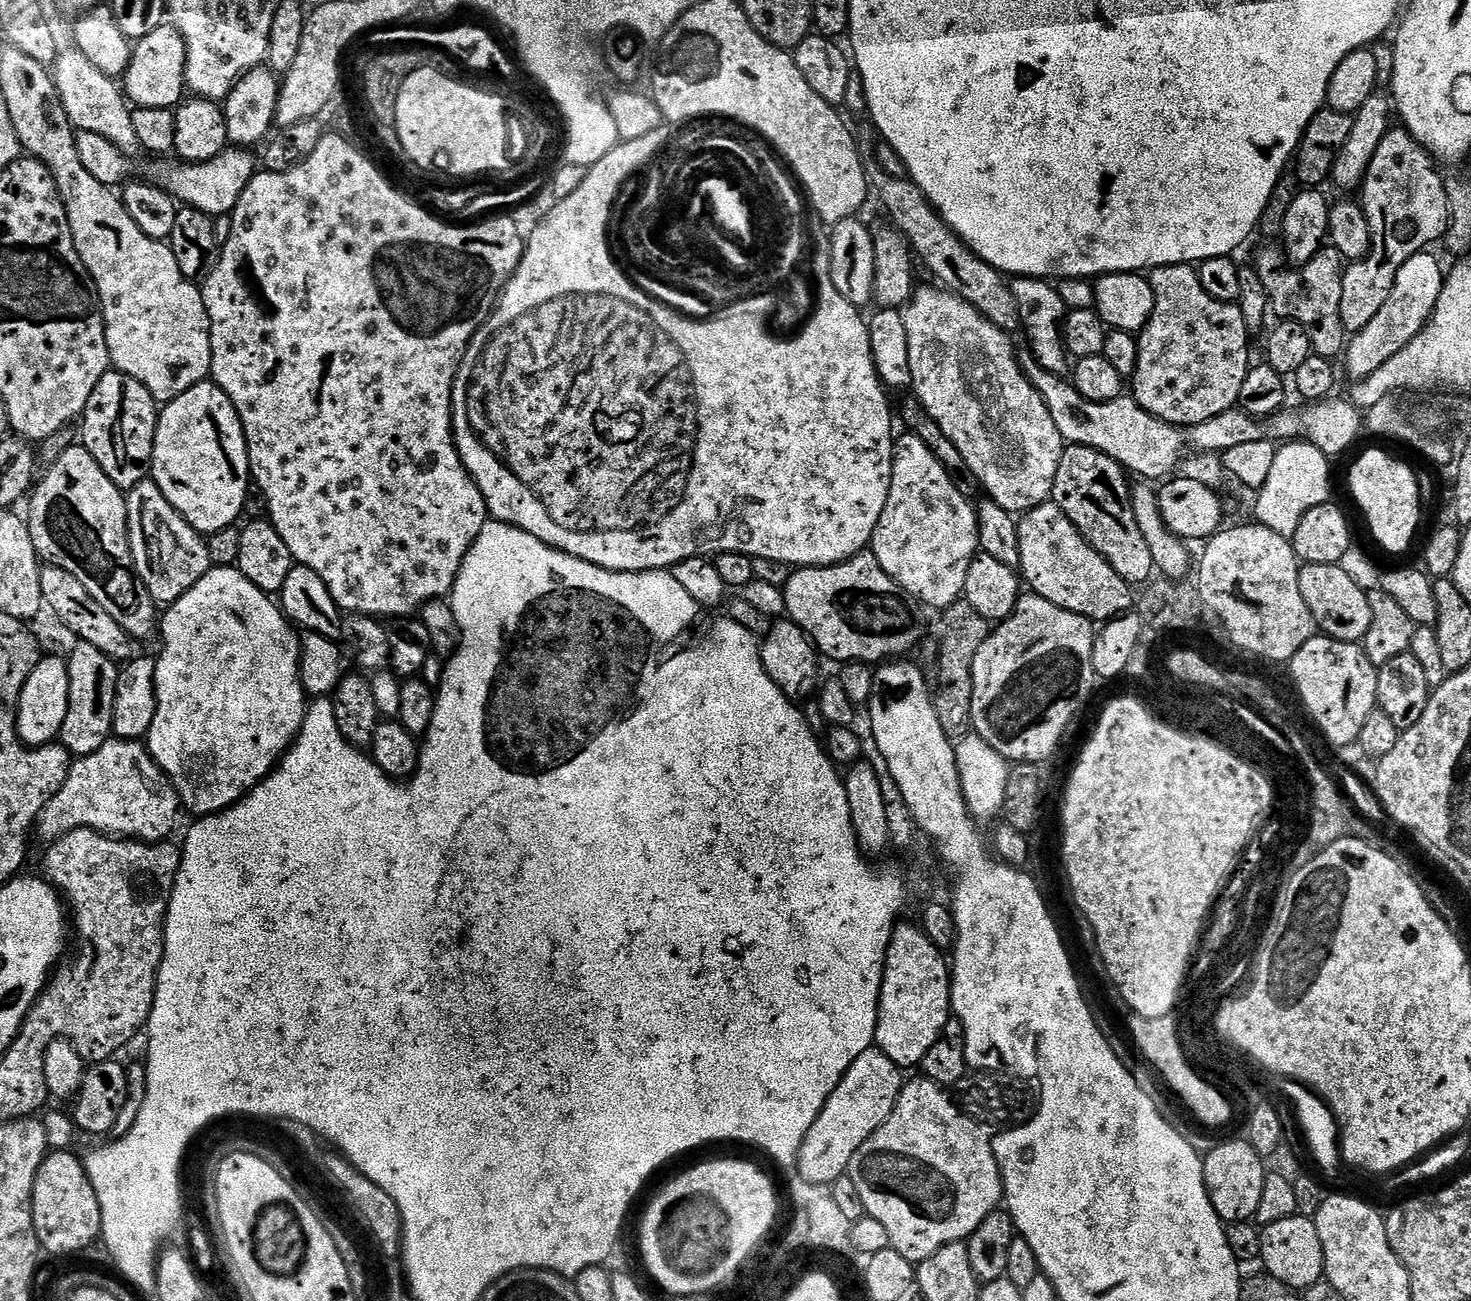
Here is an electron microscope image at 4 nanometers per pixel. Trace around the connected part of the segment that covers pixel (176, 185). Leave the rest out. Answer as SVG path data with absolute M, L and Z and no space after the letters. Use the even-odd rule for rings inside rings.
M232 146L222 155L201 164L187 162L164 164L157 170L154 180L181 205L202 210L213 218L227 216L236 209L238 198L242 198L242 192L258 171L257 157L255 160L252 155L251 151Z

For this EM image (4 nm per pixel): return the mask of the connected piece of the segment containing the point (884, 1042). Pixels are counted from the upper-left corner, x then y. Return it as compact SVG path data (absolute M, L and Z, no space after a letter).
M908 924L899 929L895 933L891 949L888 954L888 959L886 961L886 967L884 970L884 988L880 992L880 1024L876 1028L876 1038L875 1043L878 1045L880 1051L885 1052L886 1055L892 1059L892 1061L897 1064L902 1070L909 1070L915 1066L923 1065L924 1059L932 1047L942 1039L942 1037L949 1031L948 1019L951 1021L953 1019L954 1013L952 1011L952 970L950 967L949 957L944 957L942 953L941 945L936 944L932 941L928 933L924 931L923 927L917 926L916 928L912 924Z

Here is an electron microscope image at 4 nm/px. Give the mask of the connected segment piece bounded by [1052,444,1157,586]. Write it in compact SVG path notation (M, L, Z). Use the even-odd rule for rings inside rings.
M1073 444L1065 447L1052 500L1071 518L1089 544L1112 564L1122 579L1132 586L1144 586L1153 579L1157 567L1135 518L1133 489L1128 479L1129 473L1119 461L1093 448Z

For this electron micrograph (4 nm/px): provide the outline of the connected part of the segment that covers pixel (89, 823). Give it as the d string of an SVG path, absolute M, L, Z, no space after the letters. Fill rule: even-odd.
M113 738L89 756L73 759L66 782L54 794L38 821L38 832L48 842L60 839L79 828L92 828L95 832L111 834L117 838L131 838L141 842L164 842L176 828L176 819L182 813L180 794L169 780L160 763L152 757L147 743L140 740Z

